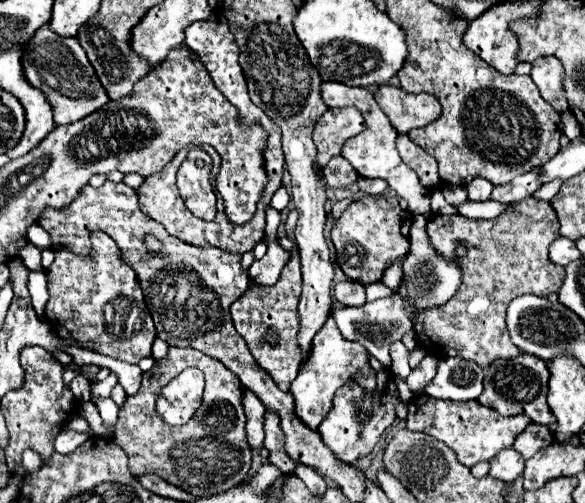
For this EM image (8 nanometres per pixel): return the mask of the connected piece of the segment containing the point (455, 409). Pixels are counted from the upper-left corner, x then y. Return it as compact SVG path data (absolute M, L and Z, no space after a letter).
M414 396L408 402L406 428L430 434L442 442L446 442L458 456L458 462L472 468L478 462L492 460L502 448L514 444L516 436L526 430L532 420L528 416L502 416L496 410L482 406L478 400L470 402L452 402L452 400L436 400L432 396Z

